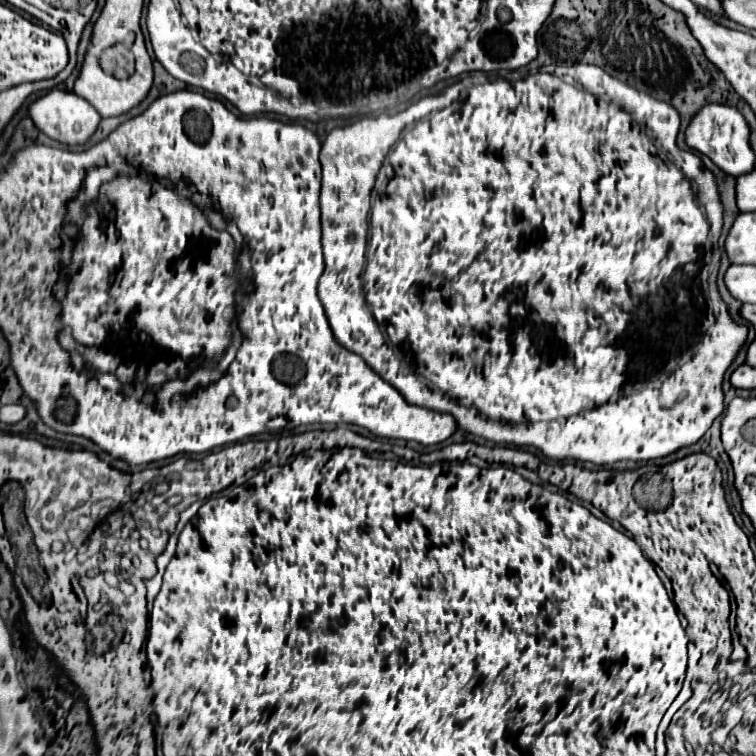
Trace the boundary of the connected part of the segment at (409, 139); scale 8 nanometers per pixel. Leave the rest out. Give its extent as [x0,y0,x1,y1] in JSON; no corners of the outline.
[315,62,748,466]

